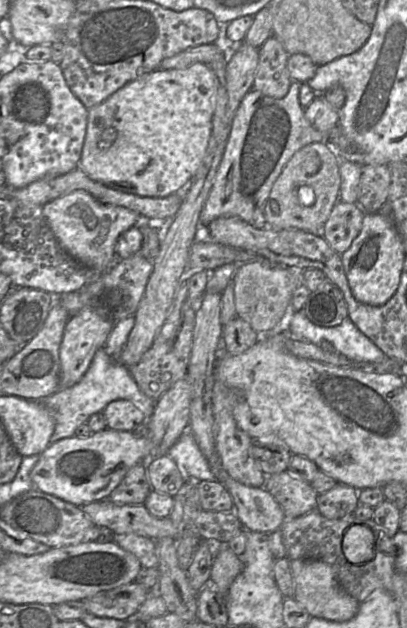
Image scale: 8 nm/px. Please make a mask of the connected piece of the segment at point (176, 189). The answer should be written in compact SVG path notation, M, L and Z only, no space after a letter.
M204 63L144 74L89 109L79 167L91 179L125 193L152 198L183 193L207 154L215 105L215 75Z

